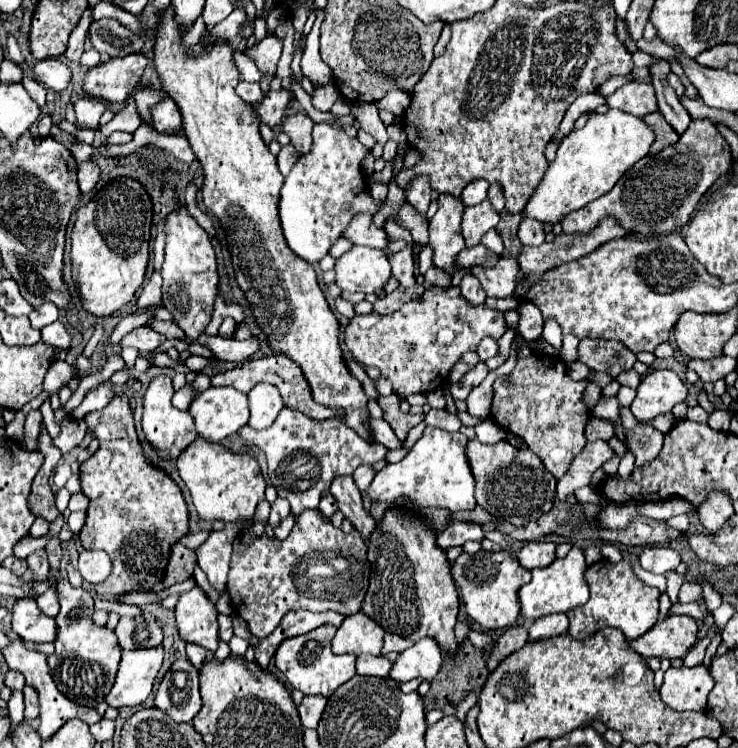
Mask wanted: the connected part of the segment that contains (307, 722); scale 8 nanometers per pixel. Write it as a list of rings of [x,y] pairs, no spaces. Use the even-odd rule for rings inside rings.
[[[306,696],[302,700],[300,708],[298,708],[300,718],[302,718],[302,726],[304,728],[316,728],[320,718],[322,718],[324,706],[326,706],[326,698],[324,696]]]

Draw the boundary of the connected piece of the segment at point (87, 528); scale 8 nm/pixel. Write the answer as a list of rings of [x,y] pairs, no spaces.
[[[126,394],[114,396],[104,410],[90,412],[84,420],[88,430],[100,440],[100,448],[80,464],[82,492],[90,498],[88,518],[80,530],[80,538],[84,548],[104,550],[112,558],[112,574],[96,586],[96,592],[112,596],[152,590],[162,580],[170,546],[188,534],[186,500],[166,470],[146,458]]]

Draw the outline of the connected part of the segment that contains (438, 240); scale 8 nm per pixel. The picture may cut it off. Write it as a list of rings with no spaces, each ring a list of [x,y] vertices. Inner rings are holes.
[[[452,194],[438,198],[438,212],[430,220],[430,244],[434,248],[434,264],[448,274],[454,274],[454,258],[460,250],[466,248],[460,220],[464,204]]]

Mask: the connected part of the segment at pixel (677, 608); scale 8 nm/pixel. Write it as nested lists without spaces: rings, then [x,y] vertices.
[[[692,602],[692,604],[674,604],[670,610],[668,610],[668,614],[666,616],[672,616],[672,614],[688,614],[688,616],[692,616],[694,620],[704,620],[704,612],[698,608],[698,604],[696,602]]]

